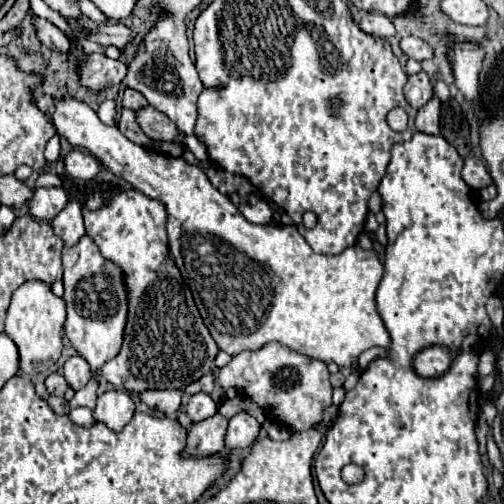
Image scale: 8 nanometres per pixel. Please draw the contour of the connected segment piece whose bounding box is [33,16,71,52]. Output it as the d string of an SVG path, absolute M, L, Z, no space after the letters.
M33 16L33 28L35 28L35 34L37 38L51 50L59 50L59 52L69 52L71 50L71 44L69 40L61 34L61 30L45 20L45 18L39 18L39 16Z

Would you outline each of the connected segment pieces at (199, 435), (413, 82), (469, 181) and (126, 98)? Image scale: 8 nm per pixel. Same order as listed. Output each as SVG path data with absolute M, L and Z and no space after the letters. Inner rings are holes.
M219 412L211 418L197 422L189 430L187 438L187 454L189 456L209 456L225 450L225 432L229 420Z
M425 70L411 74L405 84L405 98L413 108L421 108L433 96L433 84Z
M475 156L465 158L463 170L461 170L461 178L463 178L463 182L465 182L469 188L473 188L473 190L481 190L483 186L493 184L489 172L485 170L485 164L483 164L479 158L475 158Z
M127 88L127 90L125 90L125 94L123 94L123 106L135 112L135 110L145 108L145 106L147 106L147 100L145 100L145 96L141 96L137 90Z

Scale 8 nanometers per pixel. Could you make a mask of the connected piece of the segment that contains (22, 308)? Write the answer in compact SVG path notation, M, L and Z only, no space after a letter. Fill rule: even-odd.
M25 282L15 290L5 318L5 334L19 348L19 368L23 374L33 376L47 372L59 360L63 350L63 324L65 302L57 298L49 286L41 282Z

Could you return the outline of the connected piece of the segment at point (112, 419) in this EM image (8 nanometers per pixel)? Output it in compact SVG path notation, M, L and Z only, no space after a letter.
M111 390L99 396L97 408L93 410L93 416L97 422L103 422L113 432L121 432L129 420L135 414L135 402L119 390Z

